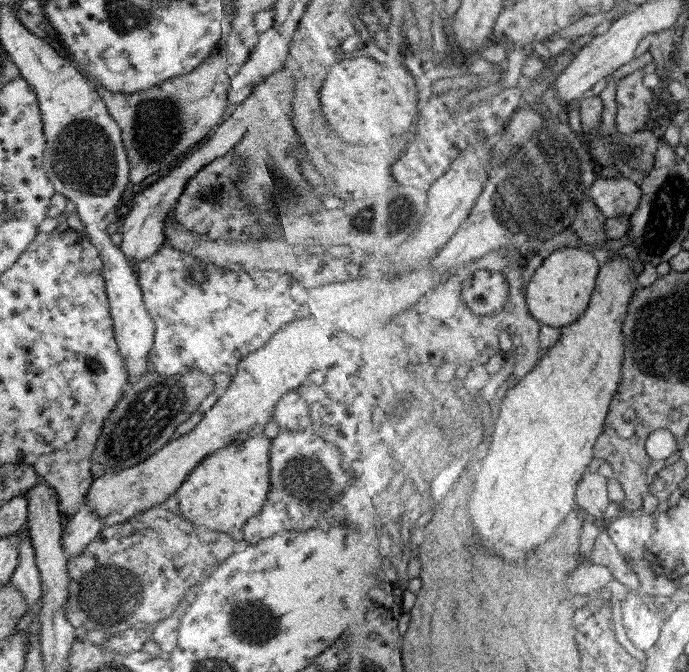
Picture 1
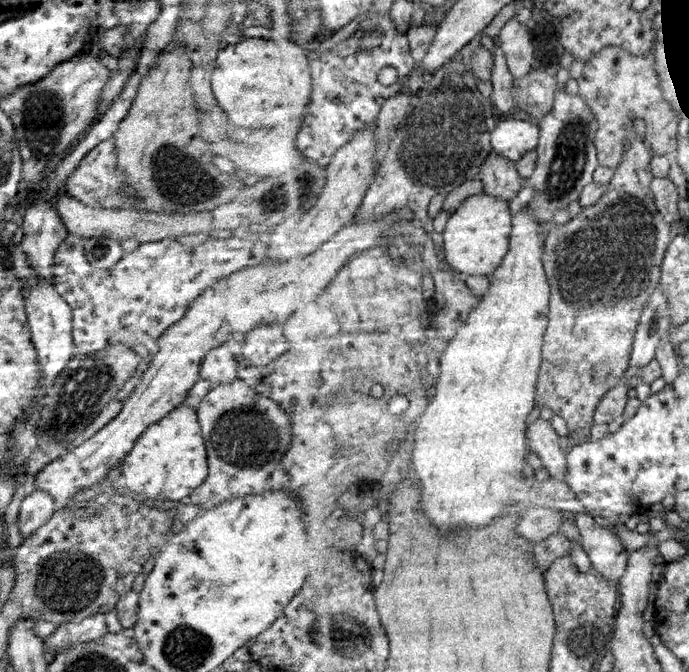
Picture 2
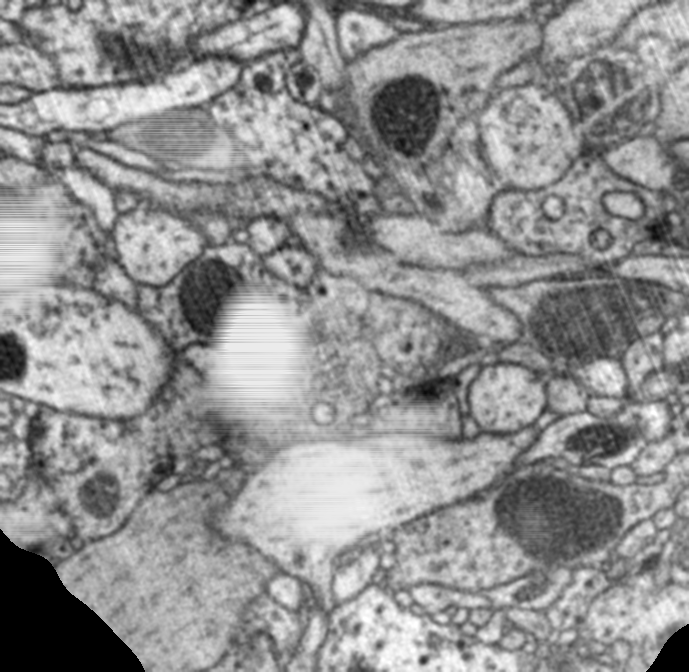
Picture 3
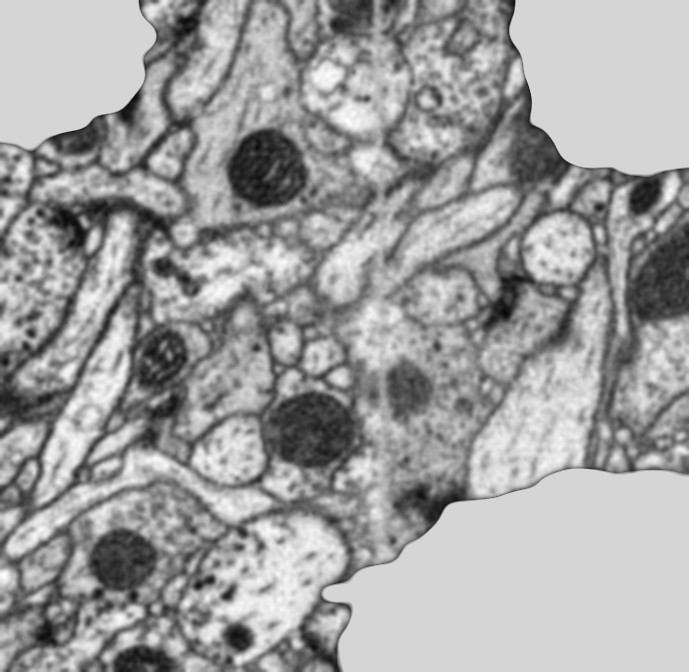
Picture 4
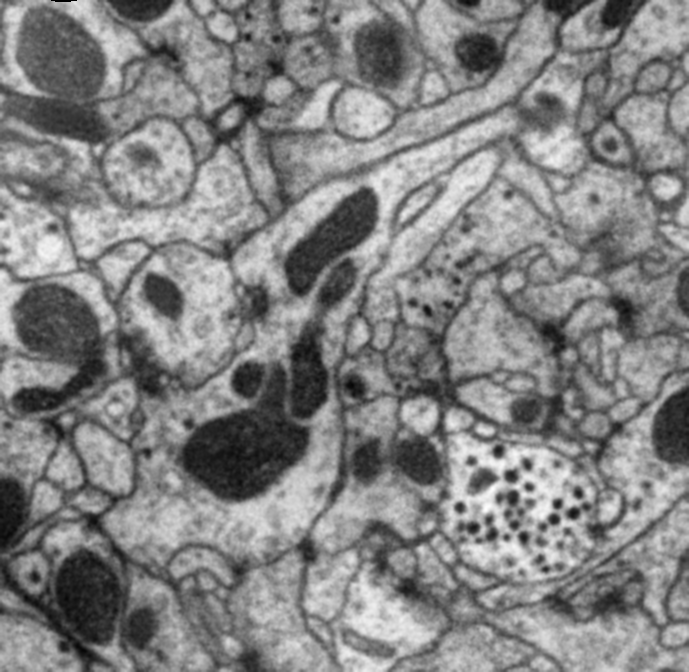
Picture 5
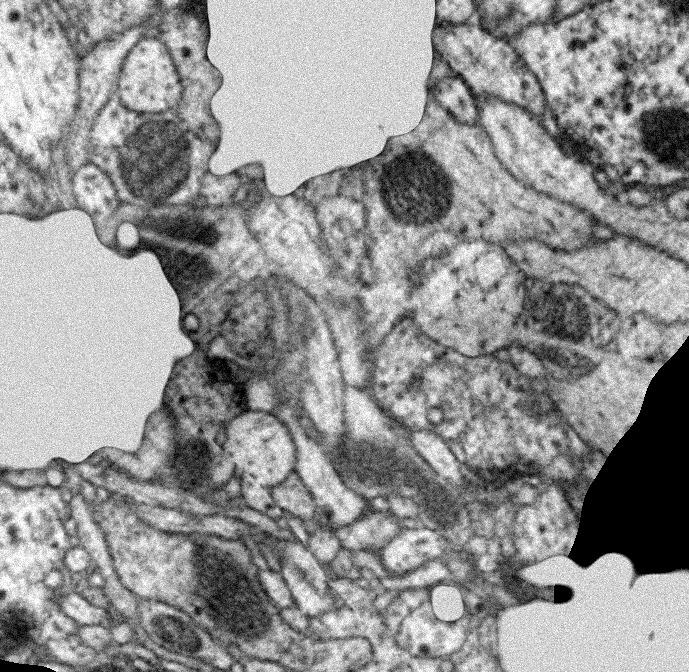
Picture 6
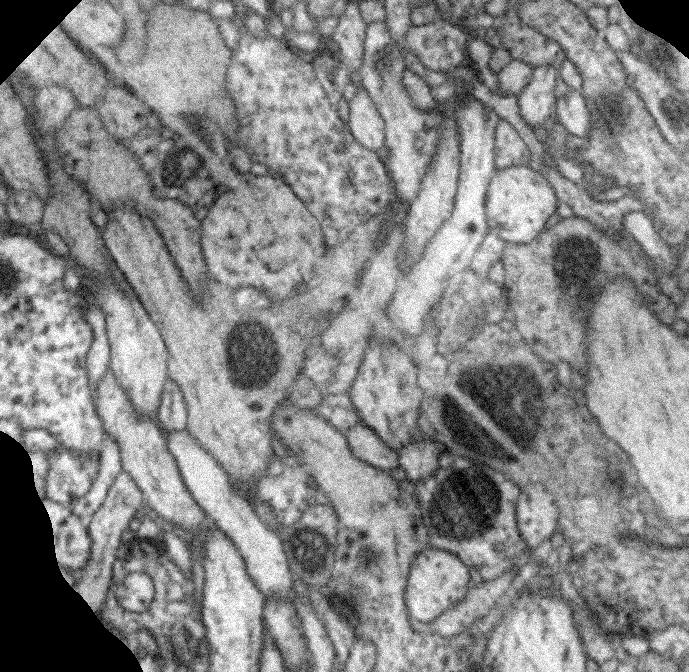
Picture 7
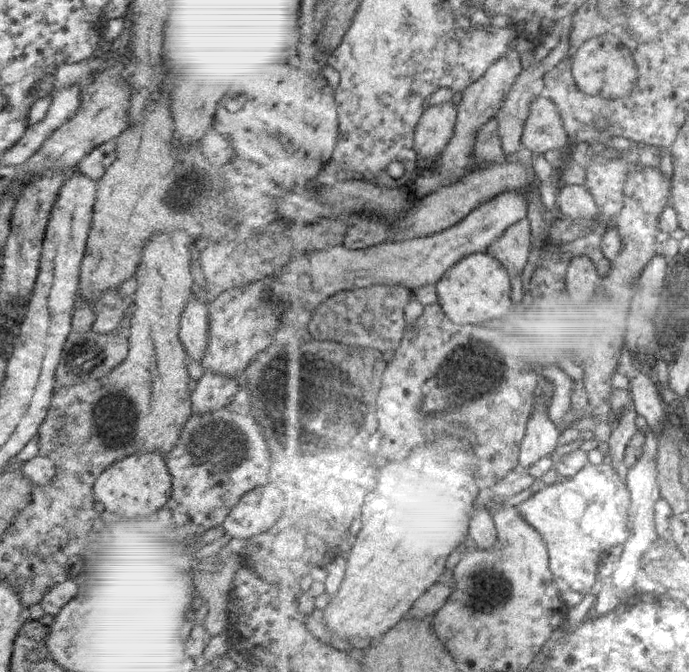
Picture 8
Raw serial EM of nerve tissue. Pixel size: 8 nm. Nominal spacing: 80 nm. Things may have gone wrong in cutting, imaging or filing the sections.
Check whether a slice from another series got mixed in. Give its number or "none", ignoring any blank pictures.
5

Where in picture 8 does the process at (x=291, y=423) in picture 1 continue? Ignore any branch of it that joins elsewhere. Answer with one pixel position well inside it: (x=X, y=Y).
(x=193, y=328)

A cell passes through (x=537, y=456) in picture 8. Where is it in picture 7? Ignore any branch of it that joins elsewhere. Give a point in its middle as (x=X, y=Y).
(x=636, y=222)

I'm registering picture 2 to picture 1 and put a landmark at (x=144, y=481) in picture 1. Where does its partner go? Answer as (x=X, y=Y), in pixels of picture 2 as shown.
(x=87, y=464)

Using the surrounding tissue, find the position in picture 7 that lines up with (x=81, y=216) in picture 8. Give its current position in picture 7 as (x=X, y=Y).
(x=202, y=452)

